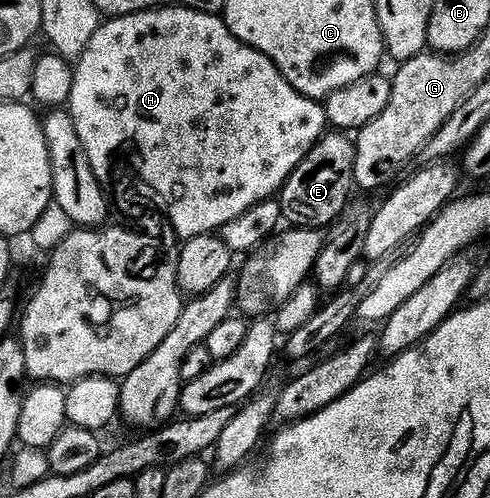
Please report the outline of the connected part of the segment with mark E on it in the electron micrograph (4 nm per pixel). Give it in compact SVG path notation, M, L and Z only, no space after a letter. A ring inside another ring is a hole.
M324 131L318 142L309 150L309 154L305 154L305 158L291 171L287 181L279 189L277 199L279 202L280 217L288 225L297 228L317 228L323 230L334 223L338 216L342 214L343 208L346 207L349 197L352 195L350 192L353 192L351 170L353 168L354 157L355 142L346 131Z

